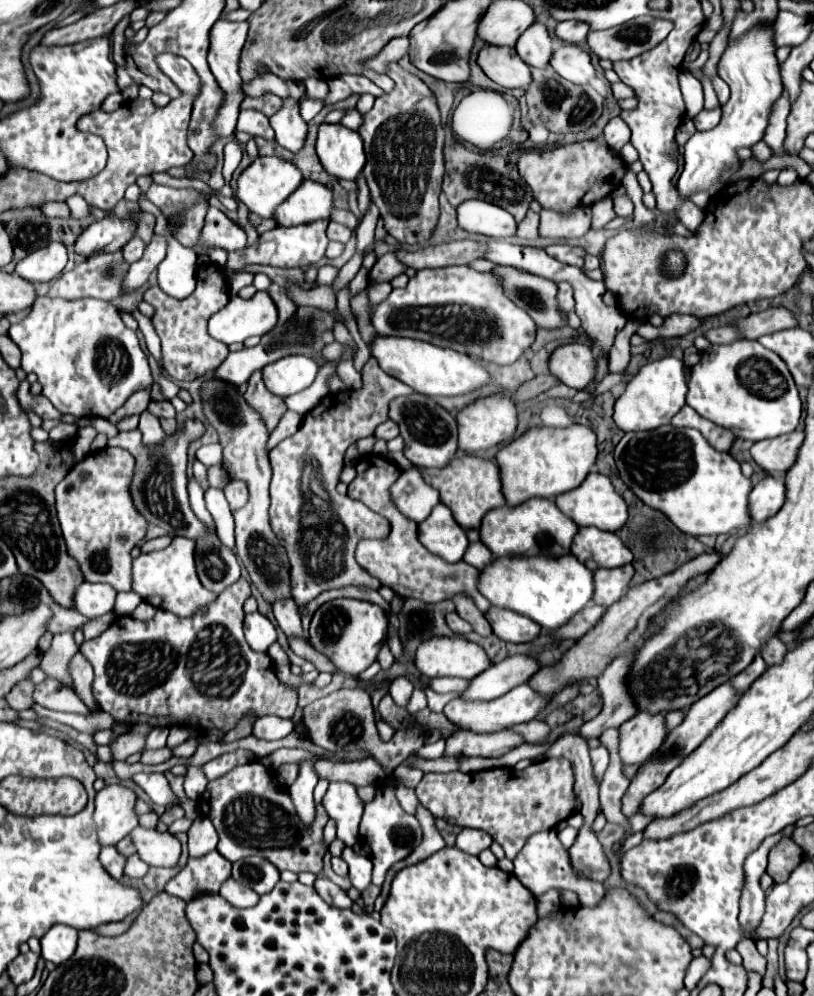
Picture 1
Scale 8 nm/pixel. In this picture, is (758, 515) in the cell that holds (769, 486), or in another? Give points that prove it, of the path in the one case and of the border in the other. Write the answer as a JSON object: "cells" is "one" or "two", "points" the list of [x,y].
{"cells":"one","points":[[764,501]]}

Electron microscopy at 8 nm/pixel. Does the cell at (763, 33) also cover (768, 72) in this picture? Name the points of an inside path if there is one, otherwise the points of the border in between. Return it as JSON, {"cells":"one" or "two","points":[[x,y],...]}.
{"cells":"one","points":[[758,53]]}

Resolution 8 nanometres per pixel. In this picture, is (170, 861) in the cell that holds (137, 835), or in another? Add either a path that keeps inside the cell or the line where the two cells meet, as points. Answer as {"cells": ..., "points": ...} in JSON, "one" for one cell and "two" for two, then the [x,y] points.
{"cells":"one","points":[[170,855]]}

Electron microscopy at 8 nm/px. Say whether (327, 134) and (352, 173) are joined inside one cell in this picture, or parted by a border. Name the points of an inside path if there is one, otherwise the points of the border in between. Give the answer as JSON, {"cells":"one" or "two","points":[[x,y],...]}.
{"cells":"one","points":[[336,146],[341,160]]}

